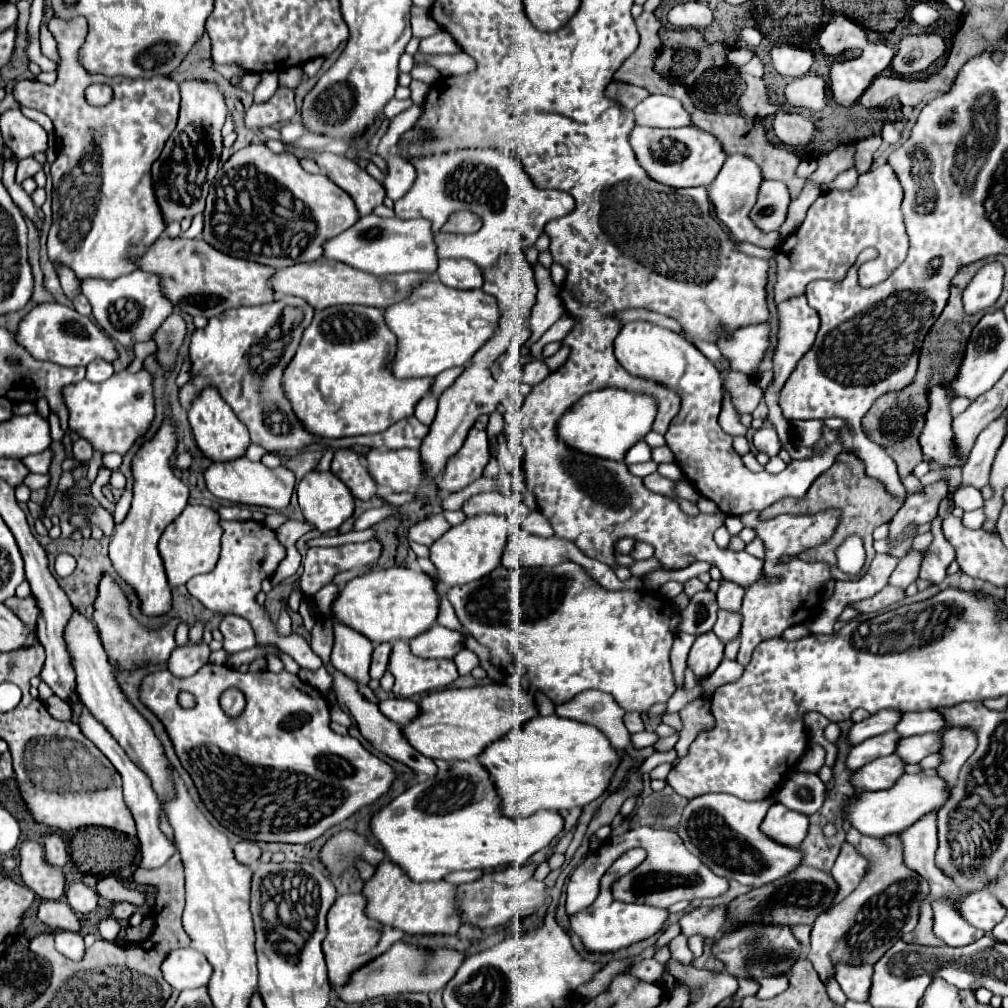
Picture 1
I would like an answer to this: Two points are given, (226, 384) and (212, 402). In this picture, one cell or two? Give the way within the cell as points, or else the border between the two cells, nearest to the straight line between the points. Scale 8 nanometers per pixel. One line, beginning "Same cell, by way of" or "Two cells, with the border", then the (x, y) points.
Two cells, with the border (193, 403), (194, 399), (199, 397), (199, 392), (202, 392), (205, 388), (214, 387), (232, 410)

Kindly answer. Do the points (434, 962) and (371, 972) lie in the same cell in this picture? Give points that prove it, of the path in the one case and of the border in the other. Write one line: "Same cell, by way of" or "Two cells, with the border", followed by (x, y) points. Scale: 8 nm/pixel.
Same cell, by way of (406, 974)

